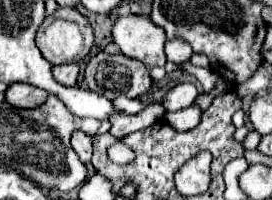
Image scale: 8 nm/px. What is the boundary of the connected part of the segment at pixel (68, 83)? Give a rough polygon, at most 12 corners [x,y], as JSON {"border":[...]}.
{"border":[[78,63],[54,65],[52,75],[64,87],[76,85]]}

